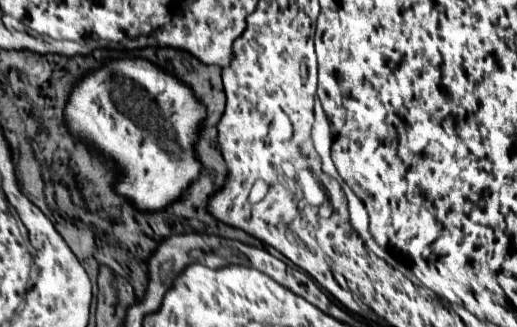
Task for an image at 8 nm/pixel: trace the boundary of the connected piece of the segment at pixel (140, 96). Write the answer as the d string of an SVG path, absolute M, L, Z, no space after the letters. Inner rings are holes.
M116 59L116 61L108 61L102 69L86 75L82 81L78 81L78 85L74 87L74 91L70 93L70 99L68 99L68 105L66 105L66 123L68 123L68 129L82 137L84 141L88 139L88 143L92 143L94 147L100 147L104 155L112 157L116 161L116 165L120 167L120 181L116 185L116 191L124 197L128 197L140 211L158 211L158 209L164 209L168 207L172 201L176 201L182 191L200 175L200 163L196 159L196 153L194 153L194 141L196 141L196 133L198 133L198 127L200 123L204 121L206 117L206 109L204 105L192 95L192 89L186 87L180 79L174 79L172 73L166 73L166 71L160 71L156 65L152 65L150 61L144 61L144 59Z

